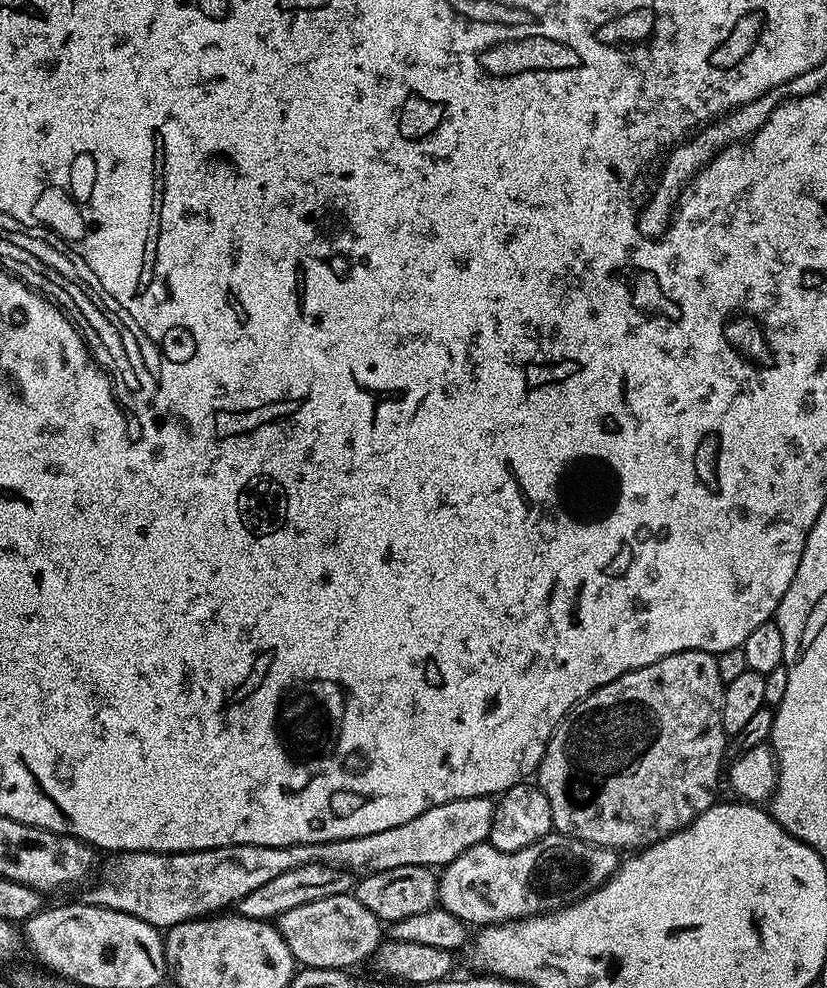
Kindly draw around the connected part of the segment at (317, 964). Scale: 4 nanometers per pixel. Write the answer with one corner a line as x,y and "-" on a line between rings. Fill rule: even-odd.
348,892
294,906
294,910
286,910
286,914
278,917
275,926
282,938
286,938
286,946
290,946
297,965
305,968
352,970
363,960
371,961
386,936
379,918
370,914
356,895

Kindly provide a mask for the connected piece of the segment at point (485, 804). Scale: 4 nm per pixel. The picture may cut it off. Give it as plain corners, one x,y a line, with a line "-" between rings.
487,796
462,798
434,806
418,814
418,818
410,818
410,822
402,822
402,826
394,826
378,834
366,834
358,838
321,844
292,844
289,848
231,844
225,848
214,848
211,852
117,852
107,857
104,869
103,864
99,869
98,879
95,881
96,889
93,890
90,900
93,904
99,904
101,908
118,910
122,914
142,918
142,922
150,922
150,926
167,930
187,920
206,918
211,914
231,909
242,898
246,898
246,894
258,890
258,886
278,878
278,874
286,874
286,870
307,864
325,864
352,874
394,870
394,866
426,866
436,870
454,862
454,858
462,854
462,850
470,850
470,846
478,846
487,841
495,809
495,803

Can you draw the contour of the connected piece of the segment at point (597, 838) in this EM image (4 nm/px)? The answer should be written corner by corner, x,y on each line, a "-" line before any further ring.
686,650
685,652
679,652
678,654
670,654
666,658
662,658
658,662
654,662
650,666
642,666
638,670
630,670
626,674
622,674
618,678
614,678
614,682
610,682
606,686
602,686
598,690
594,690
586,698
582,698
577,704
572,707
570,711
566,713
563,720
561,720
555,732
552,733
550,742
546,746
544,756
540,759
540,767
538,769
538,786
546,794
546,798
550,802
550,814
552,815
552,827
561,836
573,836
575,840
581,840
587,844
597,844
603,848
615,848
617,850
623,850
623,848
632,848
628,850
639,850
642,848
649,848
652,844
657,844
659,840
666,839
670,834
680,832
687,824
692,824
707,808
712,807
717,803
718,796
716,796
716,787
722,784
722,769
725,767
726,759
725,754
730,748
730,737
727,732
724,731
722,726
722,702
724,701
724,679
722,674
718,674
718,662
716,656
711,652
703,652
702,650

